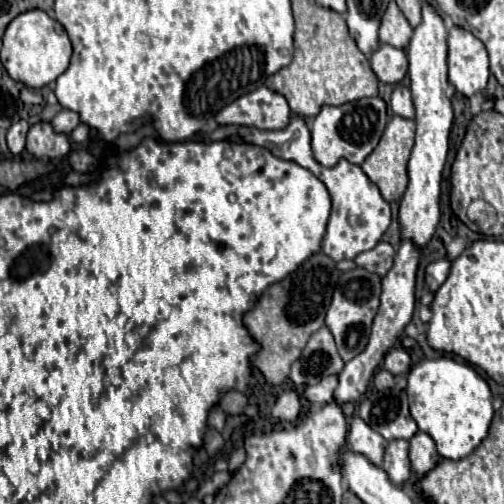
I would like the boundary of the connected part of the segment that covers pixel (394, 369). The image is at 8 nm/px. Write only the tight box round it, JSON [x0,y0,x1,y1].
[383,348,411,376]

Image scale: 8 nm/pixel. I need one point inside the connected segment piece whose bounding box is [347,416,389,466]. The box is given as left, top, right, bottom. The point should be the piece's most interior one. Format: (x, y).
(361, 438)

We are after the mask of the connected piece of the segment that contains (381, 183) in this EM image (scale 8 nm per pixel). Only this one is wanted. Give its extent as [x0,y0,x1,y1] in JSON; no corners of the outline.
[361,116,415,202]

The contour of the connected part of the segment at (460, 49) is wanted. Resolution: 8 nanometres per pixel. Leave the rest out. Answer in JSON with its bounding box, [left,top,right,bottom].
[447,26,489,98]

